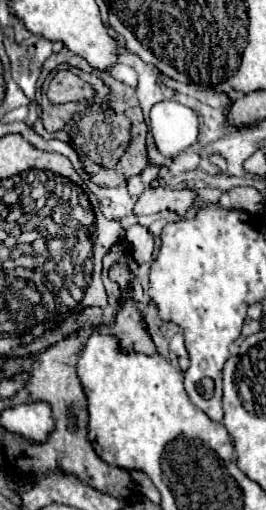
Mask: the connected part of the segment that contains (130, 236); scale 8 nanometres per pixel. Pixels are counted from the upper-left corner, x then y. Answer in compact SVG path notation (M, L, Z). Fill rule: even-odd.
M132 225L126 231L126 243L130 247L130 255L132 259L140 265L140 263L148 263L152 261L152 253L154 253L154 235L142 227L142 225Z

